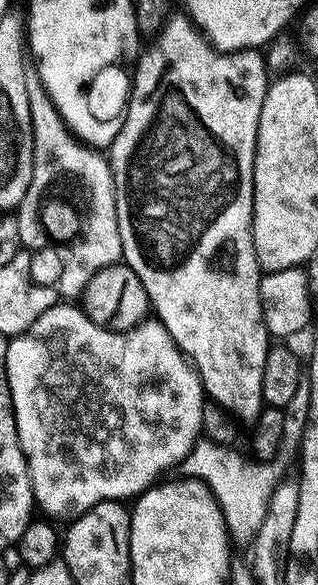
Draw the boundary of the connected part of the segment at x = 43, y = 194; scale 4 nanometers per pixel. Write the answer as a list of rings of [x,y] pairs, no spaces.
[[[25,69],[24,80],[36,162],[32,166],[32,183],[24,197],[24,207],[18,214],[20,240],[25,247],[38,245],[40,238],[49,238],[61,246],[61,256],[68,258],[60,270],[60,294],[64,297],[61,299],[76,300],[99,270],[117,265],[124,257],[118,236],[112,169],[99,149],[85,146],[68,129],[35,69]]]

